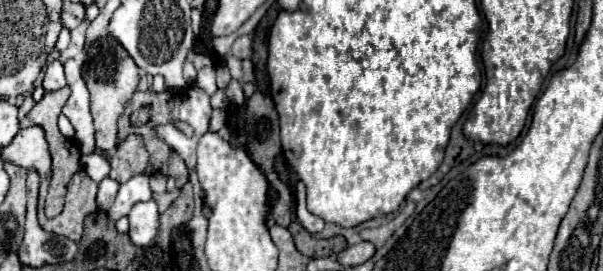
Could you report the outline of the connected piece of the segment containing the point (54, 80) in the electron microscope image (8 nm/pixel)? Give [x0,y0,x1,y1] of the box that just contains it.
[44,60,66,92]

